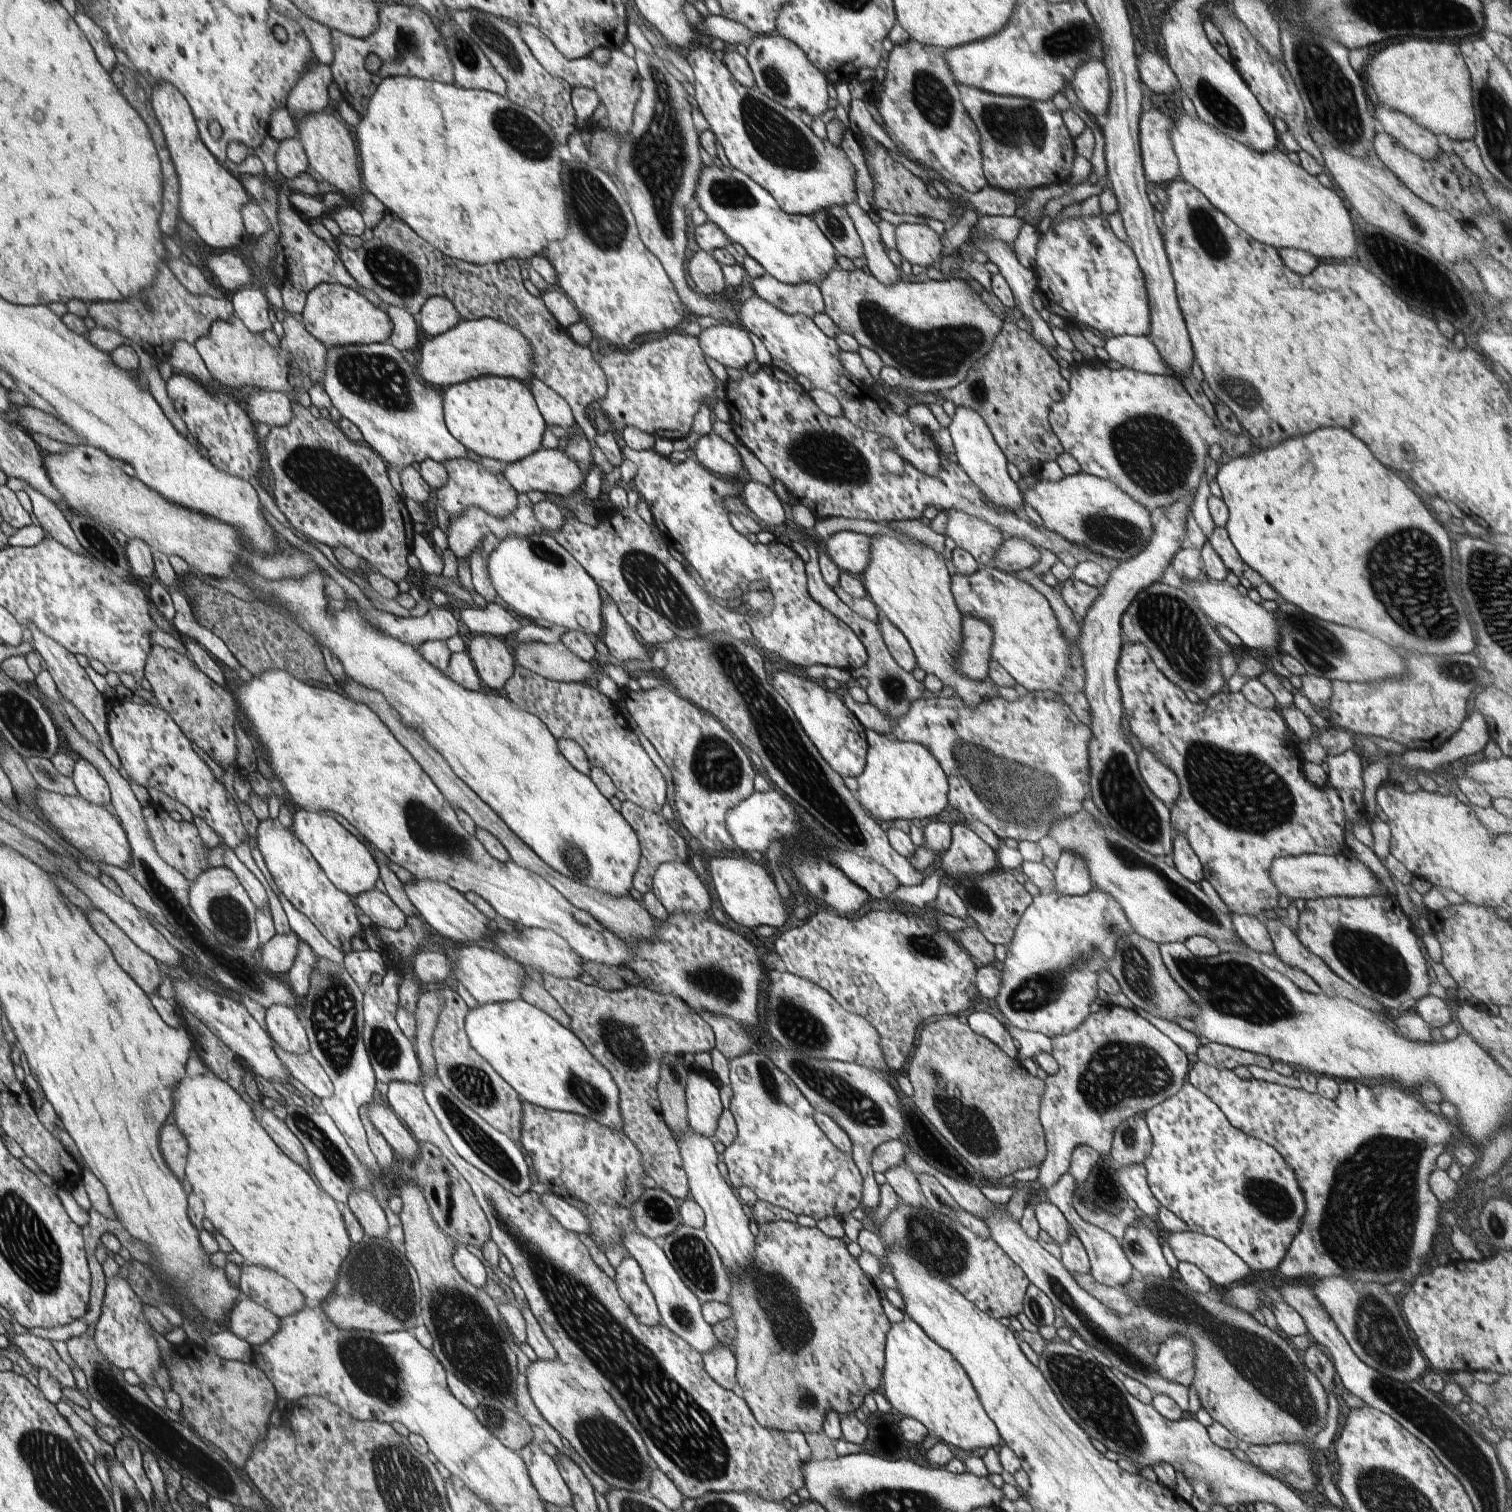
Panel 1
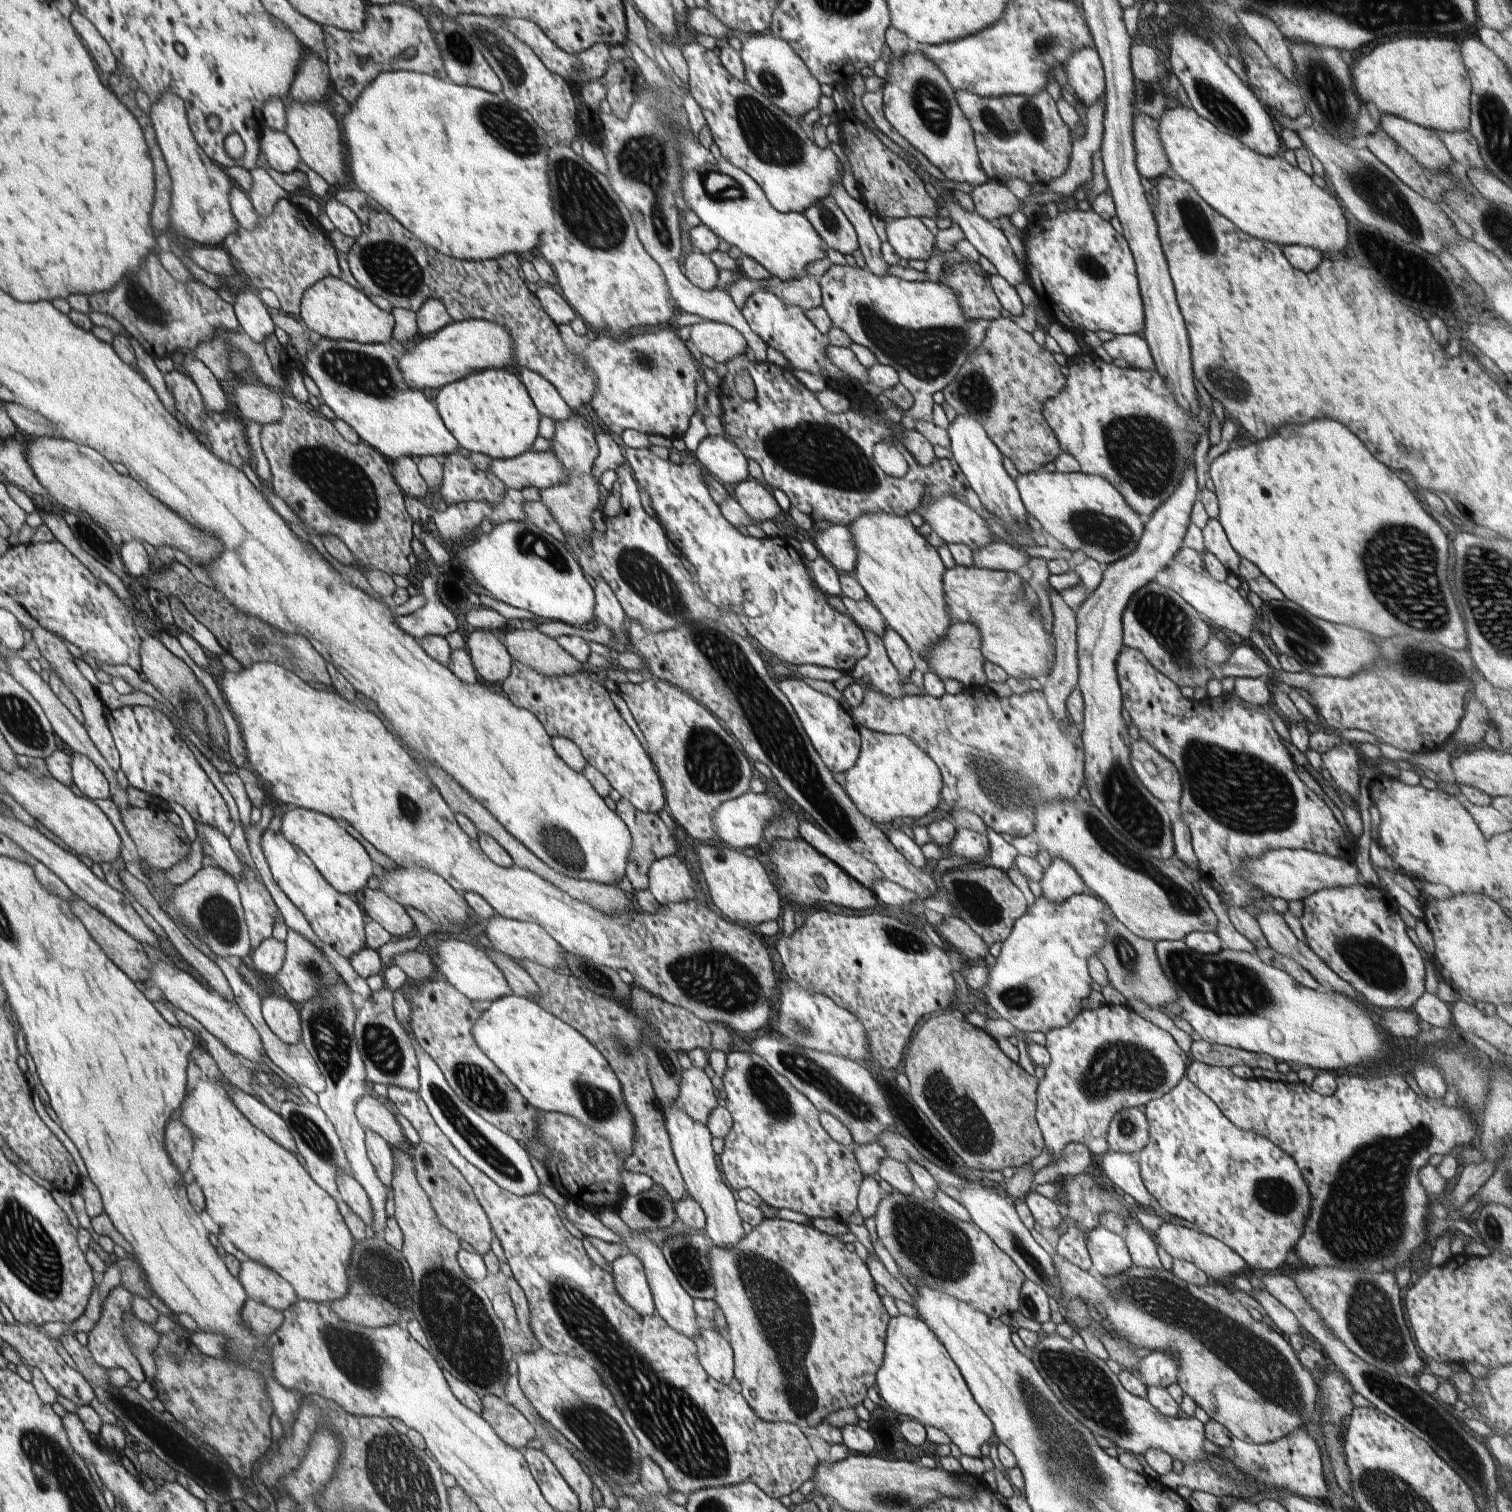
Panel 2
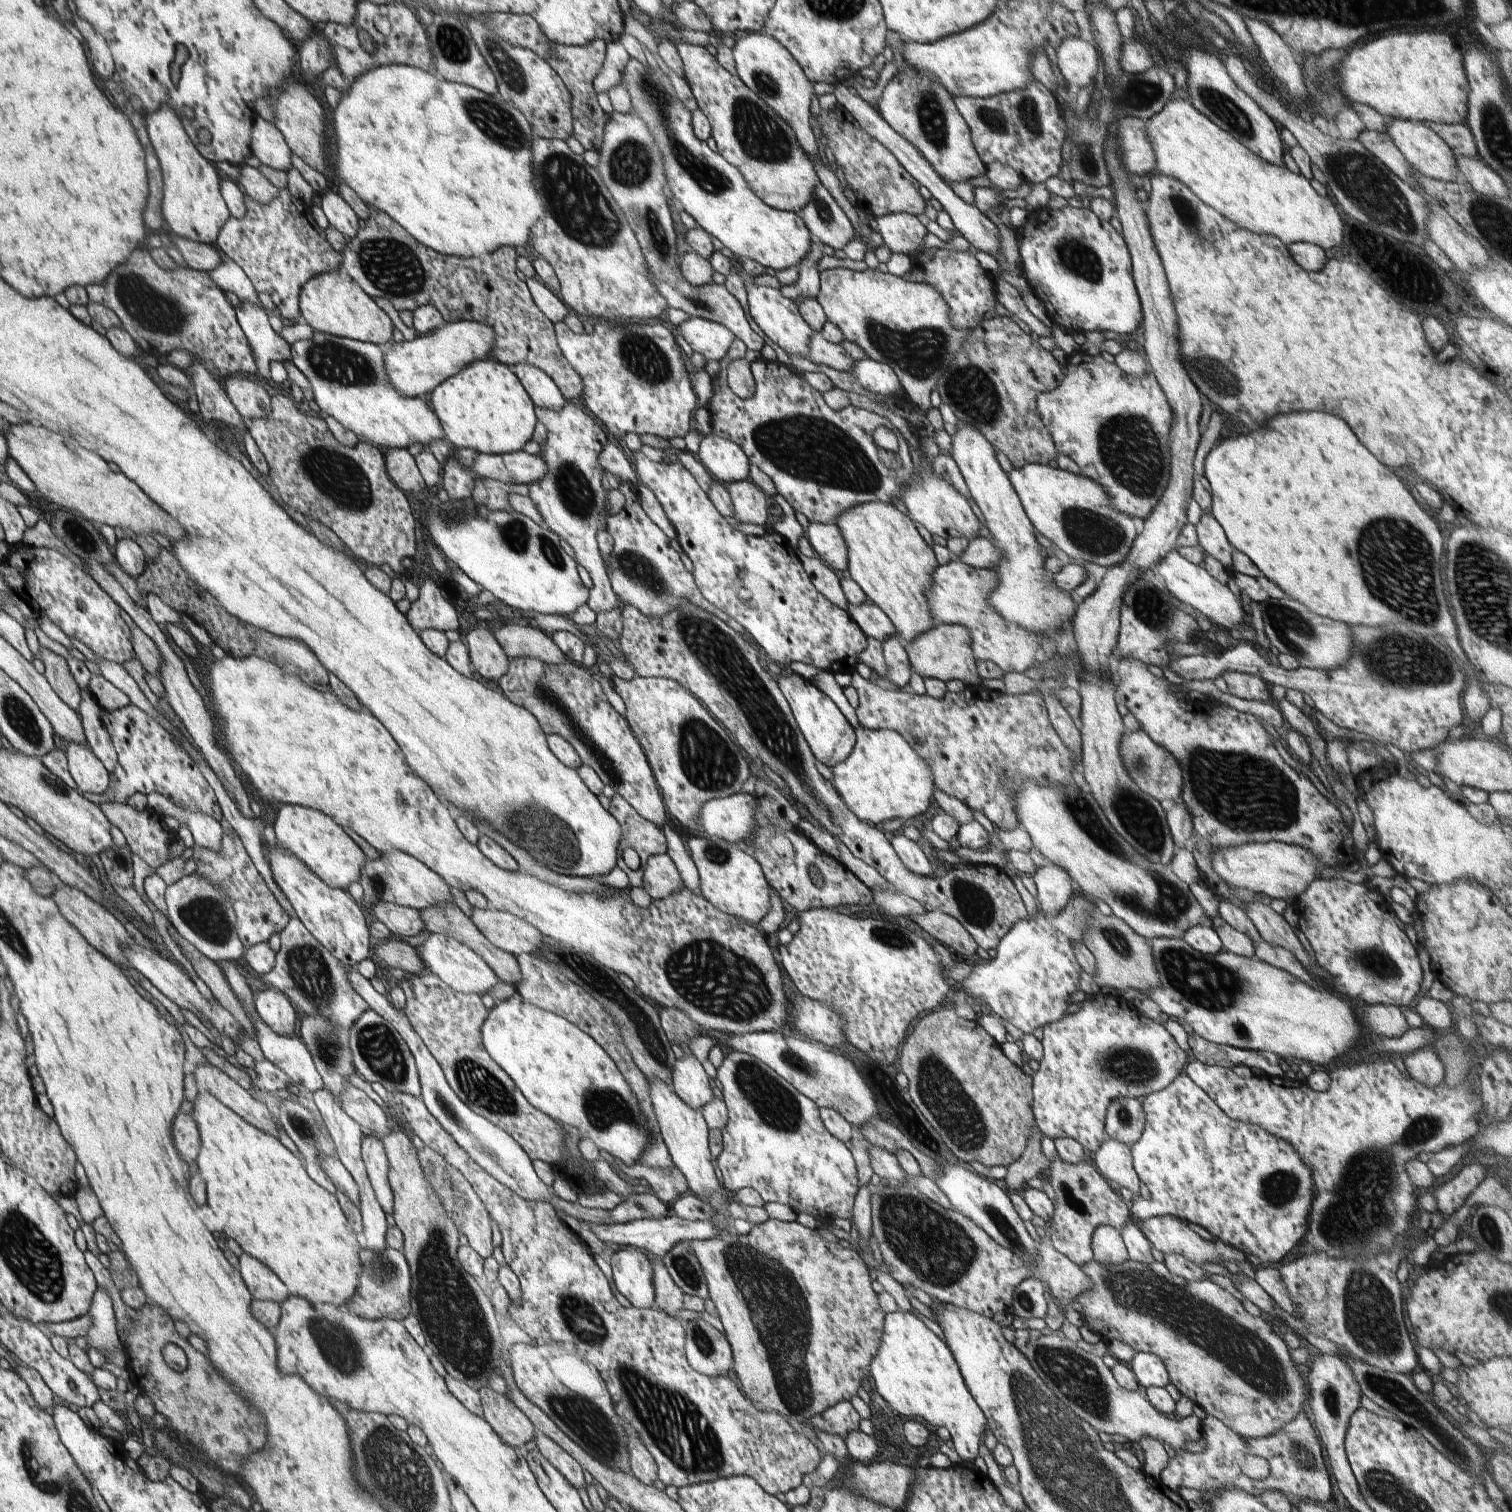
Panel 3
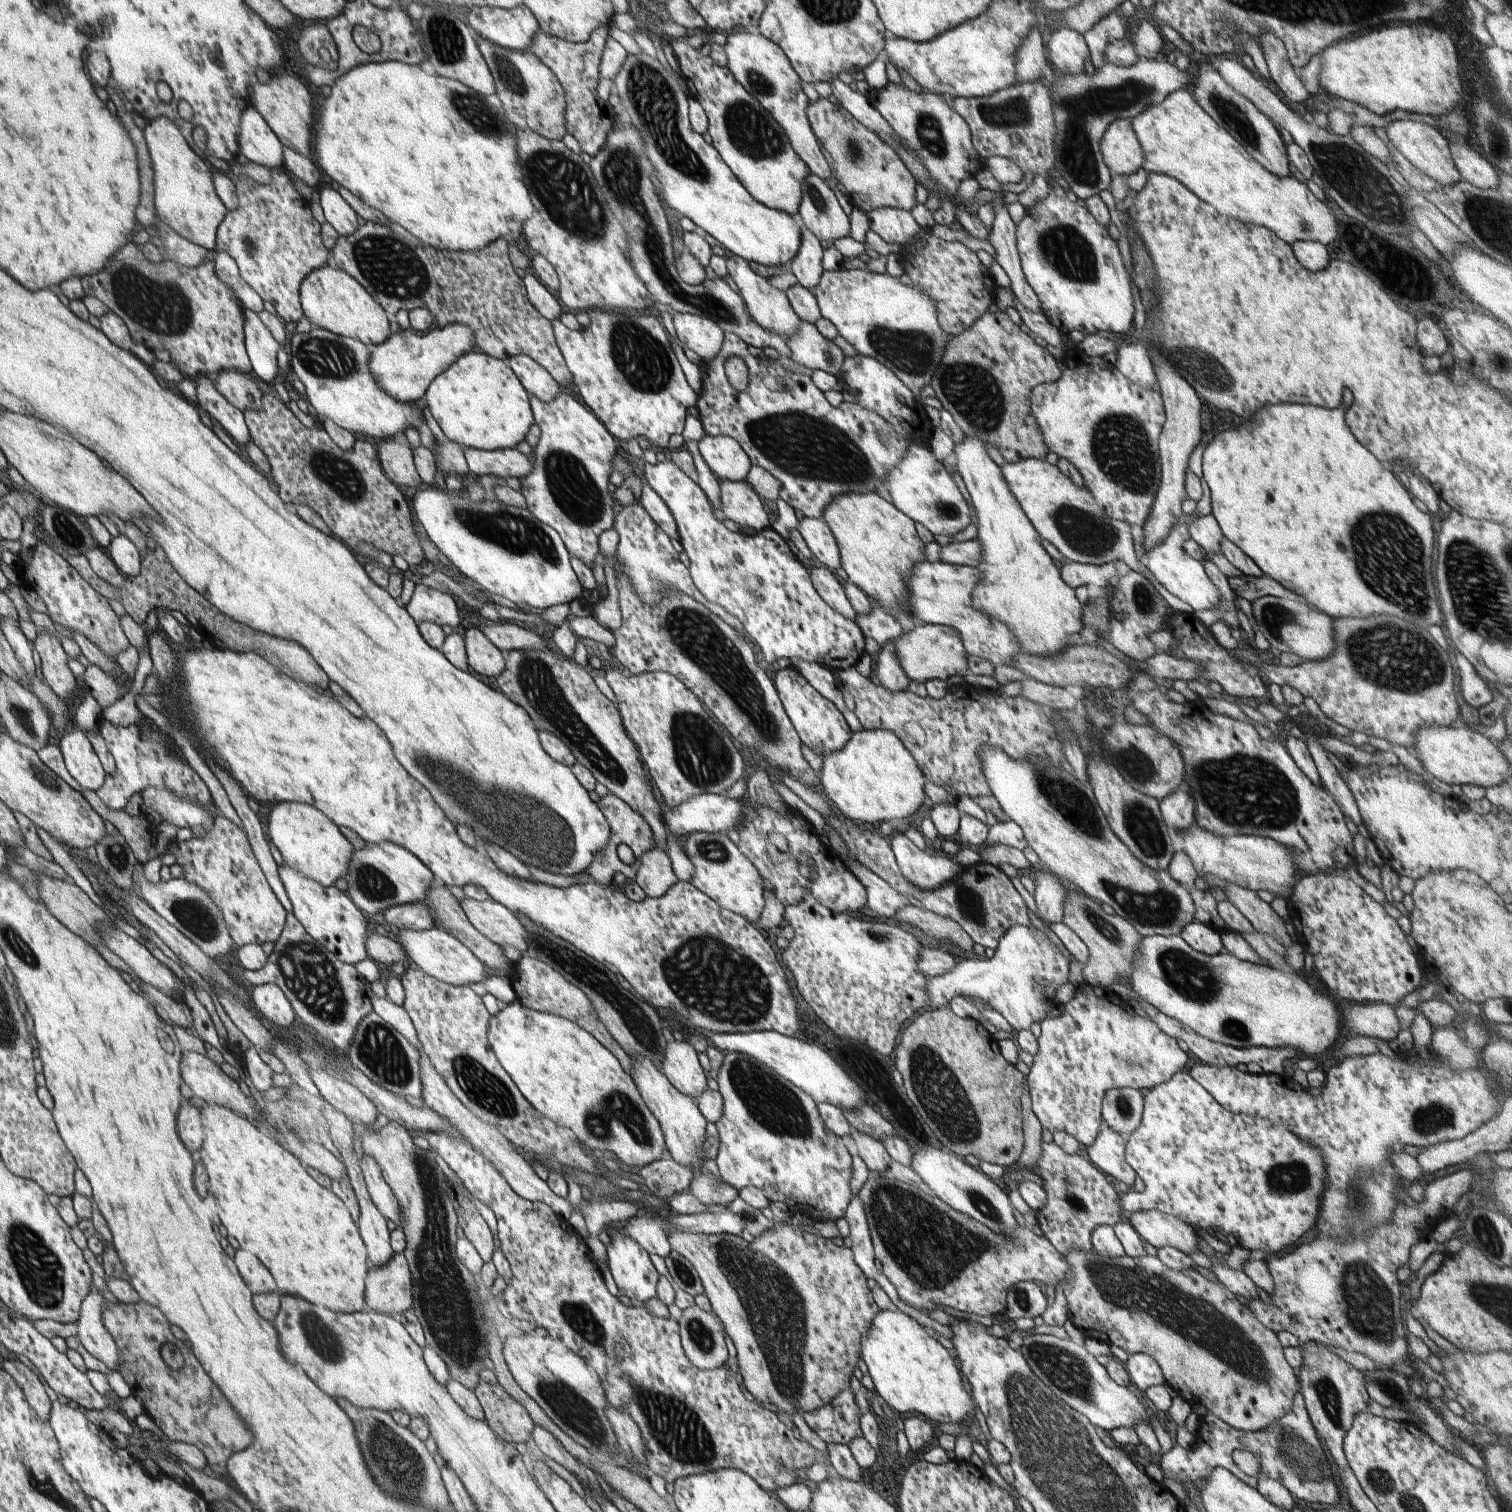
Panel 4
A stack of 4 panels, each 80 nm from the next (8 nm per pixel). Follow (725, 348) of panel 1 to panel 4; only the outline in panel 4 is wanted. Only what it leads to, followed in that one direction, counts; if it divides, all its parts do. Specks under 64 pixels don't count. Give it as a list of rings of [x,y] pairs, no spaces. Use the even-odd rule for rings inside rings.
[[[676,312],[672,317],[676,334],[684,343],[684,348],[694,350],[704,362],[719,355],[726,332],[716,322],[690,313]]]

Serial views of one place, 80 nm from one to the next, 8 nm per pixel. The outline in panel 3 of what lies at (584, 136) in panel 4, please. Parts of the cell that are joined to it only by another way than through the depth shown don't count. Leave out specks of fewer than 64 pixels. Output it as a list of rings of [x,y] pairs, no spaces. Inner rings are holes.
[[[596,38],[596,41],[590,42],[587,46],[565,46],[564,44],[557,44],[551,41],[548,46],[550,46],[550,50],[554,54],[548,56],[547,61],[558,72],[560,79],[566,84],[572,98],[573,137],[578,140],[586,151],[599,149],[603,145],[603,133],[608,115],[603,113],[597,102],[595,78],[596,74],[603,70],[607,57],[607,44],[602,38]]]

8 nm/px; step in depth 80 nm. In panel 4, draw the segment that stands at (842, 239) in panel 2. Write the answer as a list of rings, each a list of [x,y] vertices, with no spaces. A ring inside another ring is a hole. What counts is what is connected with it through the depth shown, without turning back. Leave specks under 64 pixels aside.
[[[809,170],[809,175],[804,179],[802,198],[799,206],[799,213],[804,221],[804,226],[818,238],[818,240],[828,240],[832,244],[834,240],[840,240],[845,236],[851,235],[851,225],[849,217],[838,203],[834,191],[826,185],[826,183],[818,176],[812,174]]]

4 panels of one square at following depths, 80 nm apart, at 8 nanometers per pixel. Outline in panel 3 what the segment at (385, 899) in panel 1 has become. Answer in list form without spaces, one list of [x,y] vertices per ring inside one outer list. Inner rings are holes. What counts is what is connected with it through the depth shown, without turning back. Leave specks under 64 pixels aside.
[[[376,902],[374,906],[370,906],[370,912],[375,920],[381,921],[392,933],[403,938],[417,936],[427,928],[423,912],[416,908]]]

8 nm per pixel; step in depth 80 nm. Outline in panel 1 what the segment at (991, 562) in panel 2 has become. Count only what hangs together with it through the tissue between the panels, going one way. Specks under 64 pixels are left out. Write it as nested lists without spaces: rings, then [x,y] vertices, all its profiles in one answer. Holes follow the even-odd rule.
[[[1008,538],[995,555],[995,566],[1005,573],[1030,569],[1040,560],[1040,552],[1028,540]]]

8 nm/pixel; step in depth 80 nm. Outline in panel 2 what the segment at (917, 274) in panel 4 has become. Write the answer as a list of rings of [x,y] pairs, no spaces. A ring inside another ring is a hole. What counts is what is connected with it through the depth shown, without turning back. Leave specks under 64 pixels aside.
[[[964,260],[942,266],[939,281],[946,284],[958,298],[958,304],[968,320],[1001,318],[1002,306],[978,262]]]

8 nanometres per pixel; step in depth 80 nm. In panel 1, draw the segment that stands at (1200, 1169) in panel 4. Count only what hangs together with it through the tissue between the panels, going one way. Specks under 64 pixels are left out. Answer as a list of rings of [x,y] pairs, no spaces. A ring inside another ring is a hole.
[[[1190,1083],[1158,1106],[1144,1119],[1153,1138],[1153,1147],[1143,1165],[1156,1200],[1188,1224],[1193,1233],[1208,1235],[1223,1242],[1251,1270],[1276,1272],[1288,1247],[1299,1233],[1306,1212],[1304,1195],[1292,1167],[1268,1143],[1248,1136],[1228,1122],[1222,1109]]]

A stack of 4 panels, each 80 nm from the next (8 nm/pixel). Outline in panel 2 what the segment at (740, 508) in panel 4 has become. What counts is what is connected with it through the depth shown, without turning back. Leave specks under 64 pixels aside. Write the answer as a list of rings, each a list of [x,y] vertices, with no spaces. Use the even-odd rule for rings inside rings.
[[[746,480],[730,487],[730,494],[742,506],[749,520],[764,522],[774,520],[783,513],[771,489],[756,480]]]

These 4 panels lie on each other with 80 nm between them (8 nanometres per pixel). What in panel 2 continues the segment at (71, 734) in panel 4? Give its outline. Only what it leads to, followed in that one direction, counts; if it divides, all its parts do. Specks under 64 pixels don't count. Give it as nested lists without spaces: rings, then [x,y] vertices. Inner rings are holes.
[[[74,752],[71,756],[70,768],[74,777],[74,785],[85,798],[106,800],[111,798],[111,786],[104,772],[88,756]]]

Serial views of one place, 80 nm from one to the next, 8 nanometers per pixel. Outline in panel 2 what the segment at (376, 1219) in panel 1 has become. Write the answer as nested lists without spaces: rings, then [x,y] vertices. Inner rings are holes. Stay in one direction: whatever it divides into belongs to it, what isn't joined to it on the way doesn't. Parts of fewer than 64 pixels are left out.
[[[340,1172],[336,1178],[336,1184],[341,1195],[341,1199],[352,1208],[354,1214],[358,1214],[364,1224],[368,1227],[374,1222],[374,1212],[370,1206],[370,1200],[364,1188],[351,1176],[350,1173]]]

